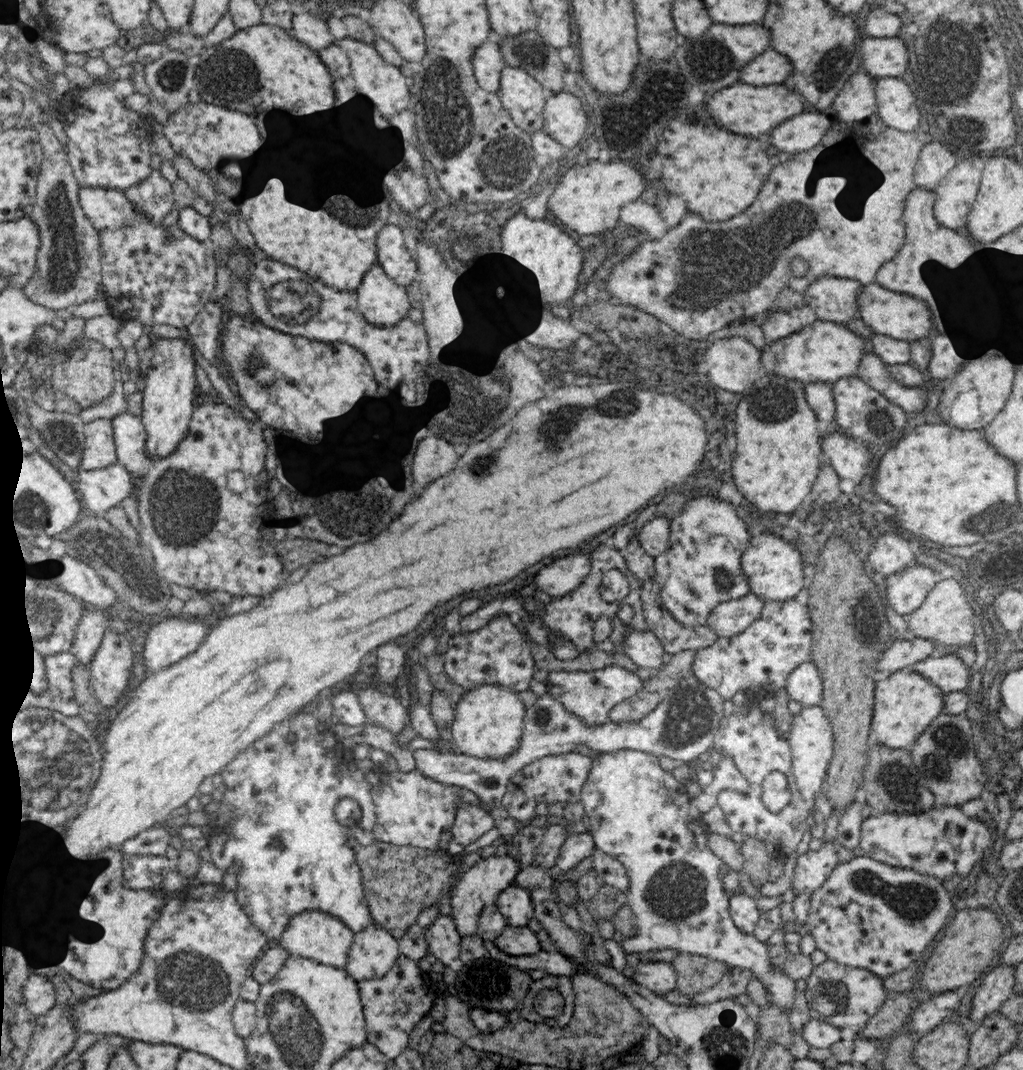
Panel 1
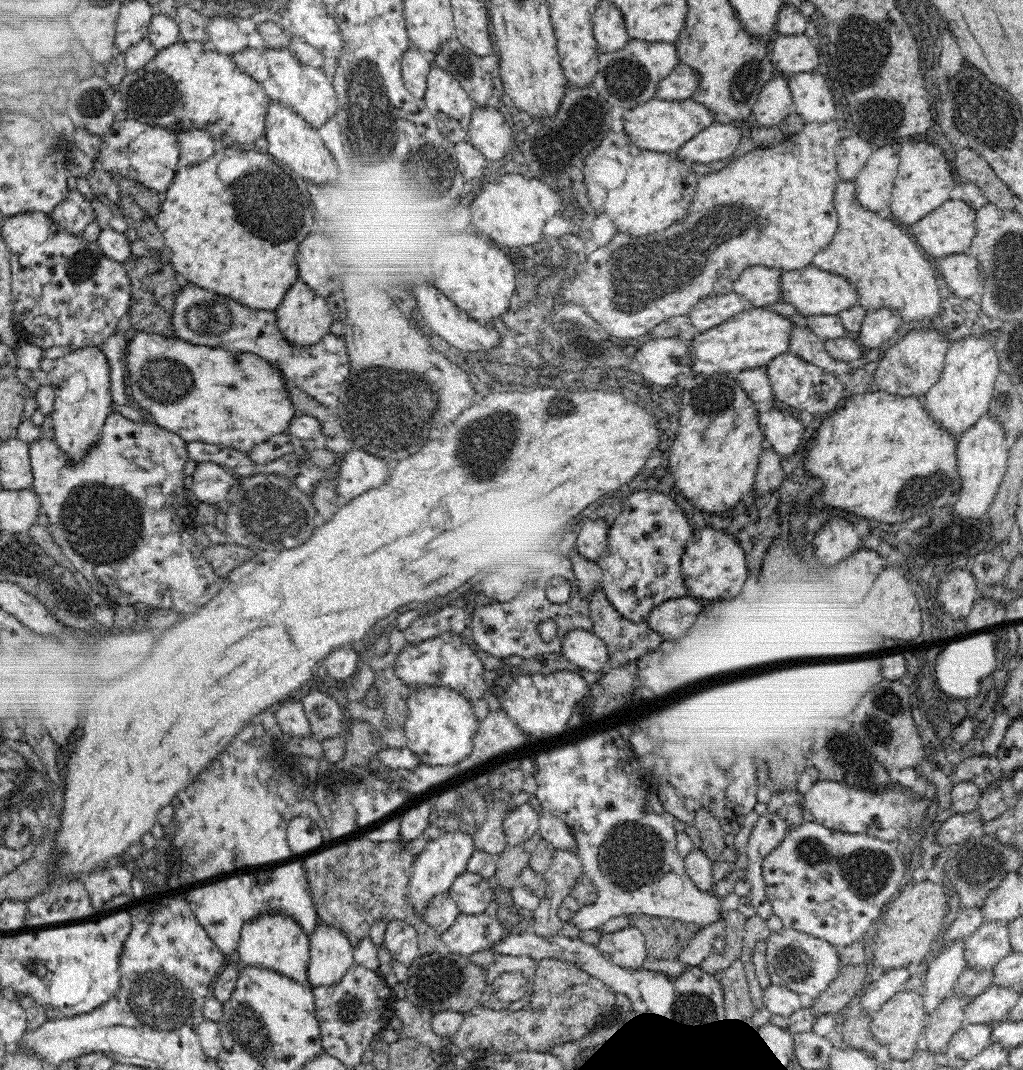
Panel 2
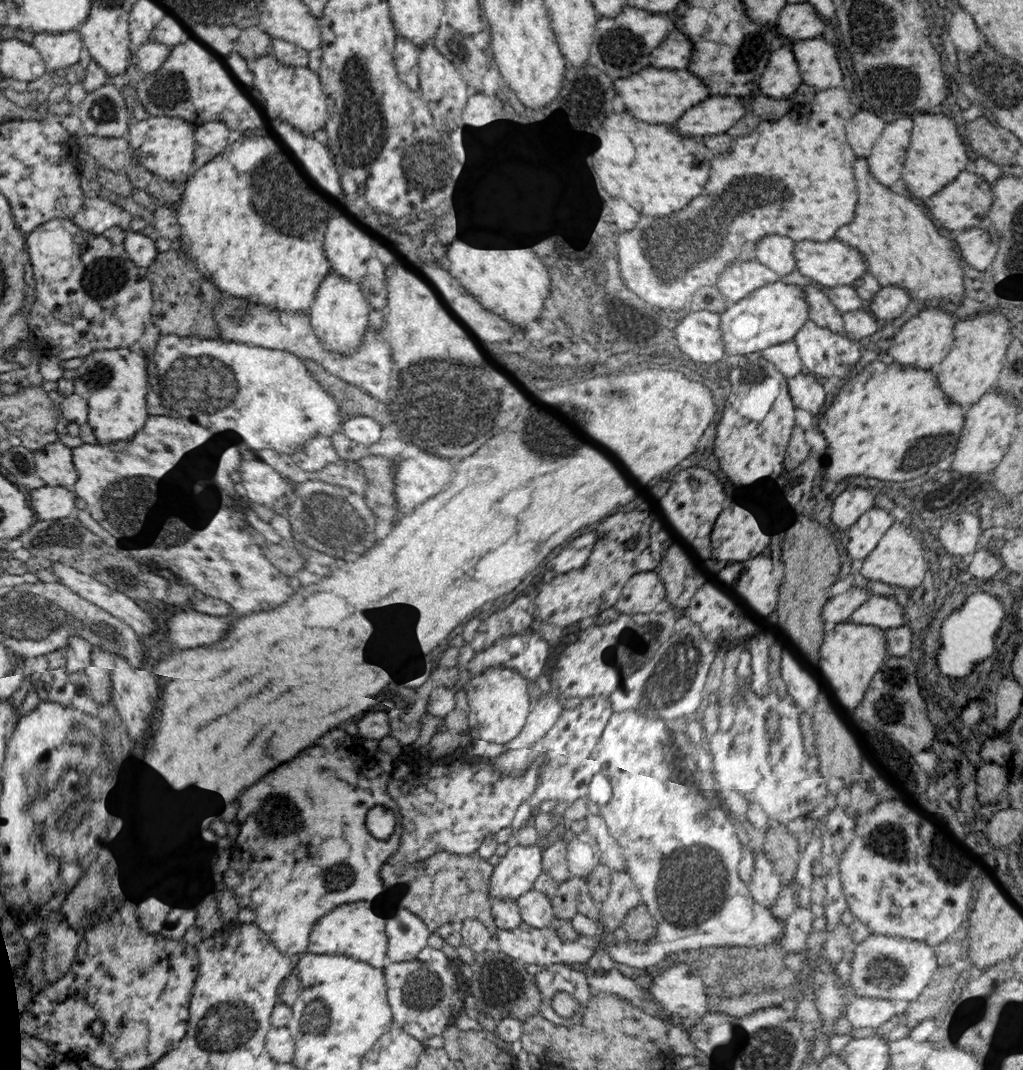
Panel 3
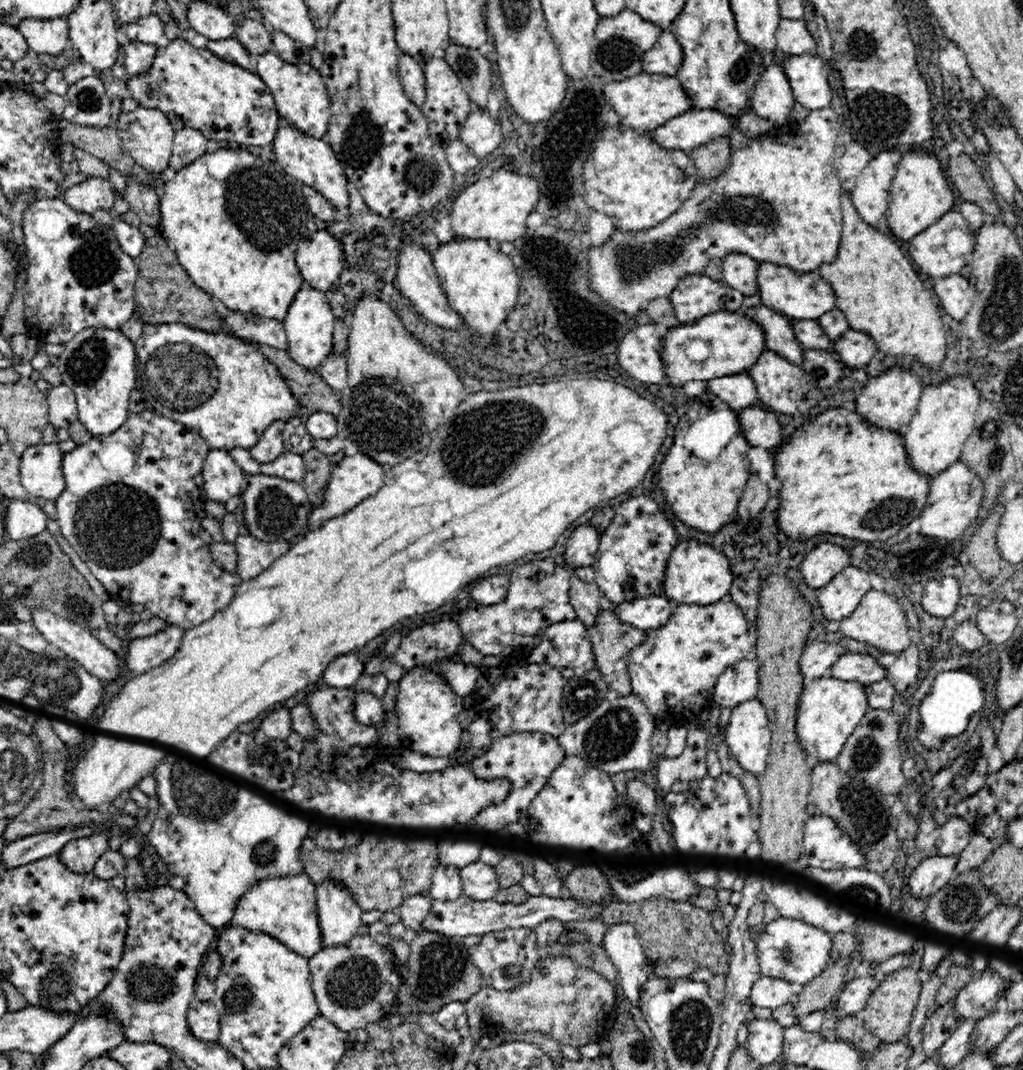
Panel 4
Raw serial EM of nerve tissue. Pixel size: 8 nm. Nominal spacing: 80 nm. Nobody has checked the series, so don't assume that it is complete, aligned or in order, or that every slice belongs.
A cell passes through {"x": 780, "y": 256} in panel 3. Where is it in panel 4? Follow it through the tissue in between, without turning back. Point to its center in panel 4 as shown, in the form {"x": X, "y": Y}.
{"x": 740, "y": 271}

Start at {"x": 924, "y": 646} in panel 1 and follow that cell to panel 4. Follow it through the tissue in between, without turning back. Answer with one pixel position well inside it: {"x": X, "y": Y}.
{"x": 817, "y": 661}

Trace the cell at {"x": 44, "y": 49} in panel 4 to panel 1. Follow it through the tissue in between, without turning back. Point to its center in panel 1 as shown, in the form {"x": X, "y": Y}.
{"x": 130, "y": 9}

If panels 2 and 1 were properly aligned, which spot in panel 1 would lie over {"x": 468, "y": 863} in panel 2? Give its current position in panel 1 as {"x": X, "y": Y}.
{"x": 519, "y": 879}

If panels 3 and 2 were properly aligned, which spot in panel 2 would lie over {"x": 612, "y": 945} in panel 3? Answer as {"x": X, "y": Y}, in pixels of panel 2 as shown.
{"x": 560, "y": 912}

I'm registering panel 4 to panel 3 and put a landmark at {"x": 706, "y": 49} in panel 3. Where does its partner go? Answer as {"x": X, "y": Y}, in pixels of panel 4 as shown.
{"x": 702, "y": 57}

